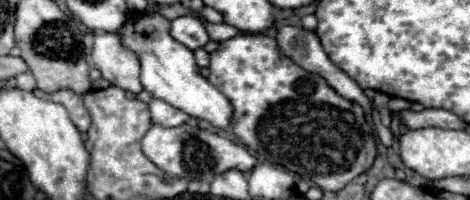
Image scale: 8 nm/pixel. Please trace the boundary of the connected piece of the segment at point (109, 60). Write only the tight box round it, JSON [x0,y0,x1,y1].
[91,34,143,94]

